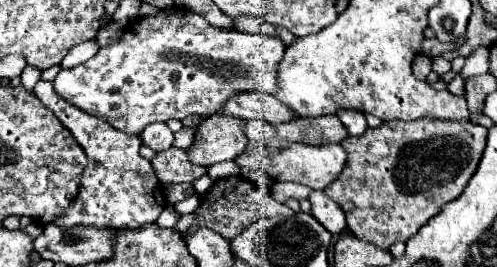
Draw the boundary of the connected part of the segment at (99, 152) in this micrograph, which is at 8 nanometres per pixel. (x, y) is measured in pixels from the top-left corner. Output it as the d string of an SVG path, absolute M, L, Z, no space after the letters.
M40 80L34 86L34 94L72 132L88 156L88 166L80 176L78 196L54 222L60 224L60 228L72 228L72 224L88 224L90 228L140 228L156 222L166 208L166 194L152 164L138 152L140 136L118 132L104 120L68 104L54 92L52 82Z

